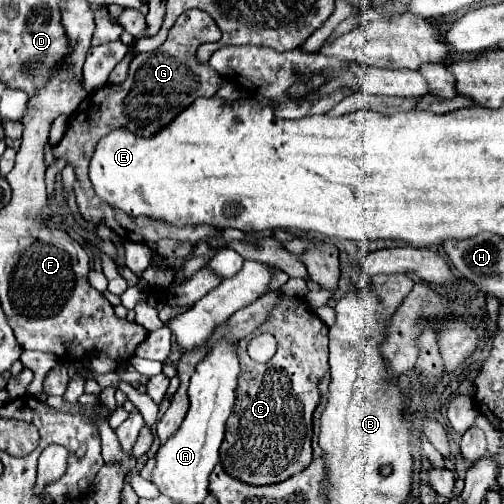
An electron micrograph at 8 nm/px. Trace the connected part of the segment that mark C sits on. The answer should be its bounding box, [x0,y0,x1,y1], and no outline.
[220,297,328,485]

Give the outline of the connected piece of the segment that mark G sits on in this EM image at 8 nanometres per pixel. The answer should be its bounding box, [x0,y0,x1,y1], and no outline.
[54,9,224,247]

